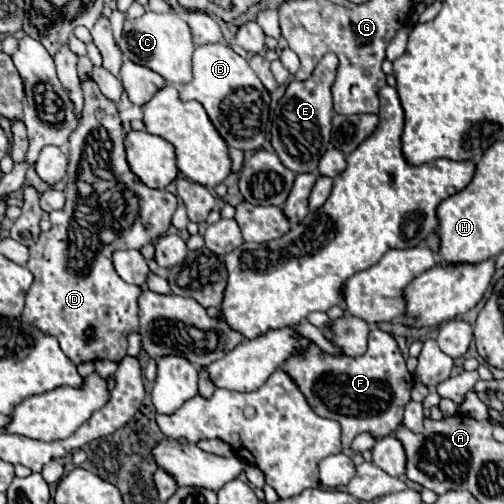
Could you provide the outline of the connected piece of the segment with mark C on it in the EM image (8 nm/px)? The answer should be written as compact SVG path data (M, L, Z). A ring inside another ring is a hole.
M148 10L140 18L134 18L134 20L128 18L124 22L124 32L118 40L118 46L128 60L158 72L168 84L186 84L192 80L190 58L194 52L194 42L192 42L188 24L176 12L158 14Z

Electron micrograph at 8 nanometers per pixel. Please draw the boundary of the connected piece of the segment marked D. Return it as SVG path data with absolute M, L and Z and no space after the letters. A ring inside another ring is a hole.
M94 80L82 82L84 92L84 110L82 120L78 128L70 136L70 162L68 156L58 146L44 146L38 160L36 160L36 172L46 184L60 182L66 176L66 166L70 172L68 186L66 186L66 206L62 210L50 212L52 230L42 232L40 240L30 248L30 260L26 268L34 274L34 282L26 294L26 306L22 312L22 320L40 328L46 334L52 334L58 338L62 352L74 362L94 362L98 358L108 358L112 362L120 362L126 356L128 340L126 336L132 330L138 330L138 296L140 286L132 286L124 282L114 266L112 266L112 254L116 250L140 250L142 246L150 244L152 240L166 234L170 228L172 214L176 210L176 196L168 190L152 190L146 184L140 186L140 180L136 174L132 174L126 152L124 152L124 130L120 124L120 116L116 110L116 104L108 100L98 84ZM94 326L96 330L96 342L86 344L84 330Z

